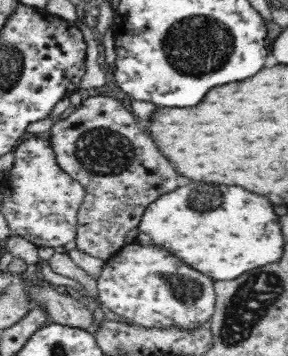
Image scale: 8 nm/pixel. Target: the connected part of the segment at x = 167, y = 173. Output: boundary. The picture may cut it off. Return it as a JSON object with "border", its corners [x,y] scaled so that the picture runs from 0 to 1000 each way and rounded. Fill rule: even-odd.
{"border":[[[354,261],[288,281],[226,334],[191,343],[167,365],[163,396],[198,463],[240,497],[271,508],[299,542],[267,598],[267,660],[260,702],[365,736],[420,708],[438,663],[472,643],[517,573],[545,553],[622,525],[615,486],[524,396],[497,360],[497,346],[465,320],[385,270]]]}

